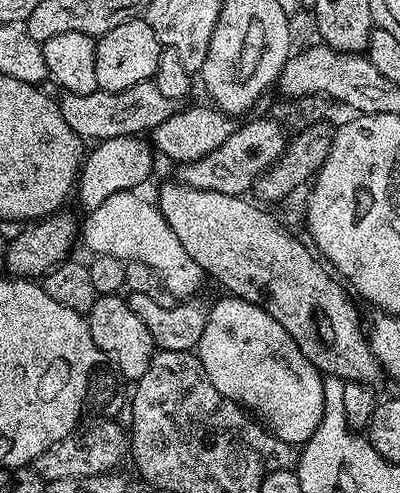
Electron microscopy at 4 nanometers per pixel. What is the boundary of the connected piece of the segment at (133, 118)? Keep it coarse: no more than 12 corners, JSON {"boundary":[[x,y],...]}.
{"boundary":[[153,80],[63,93],[83,140],[142,136],[176,111]]}

